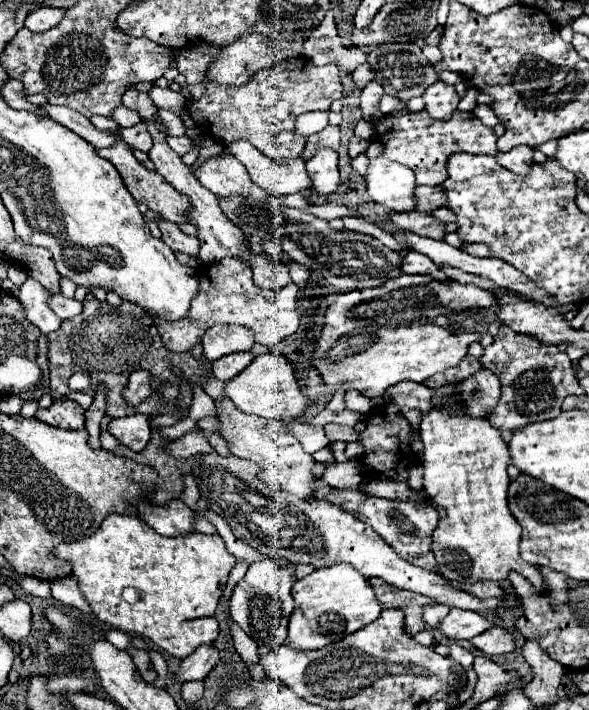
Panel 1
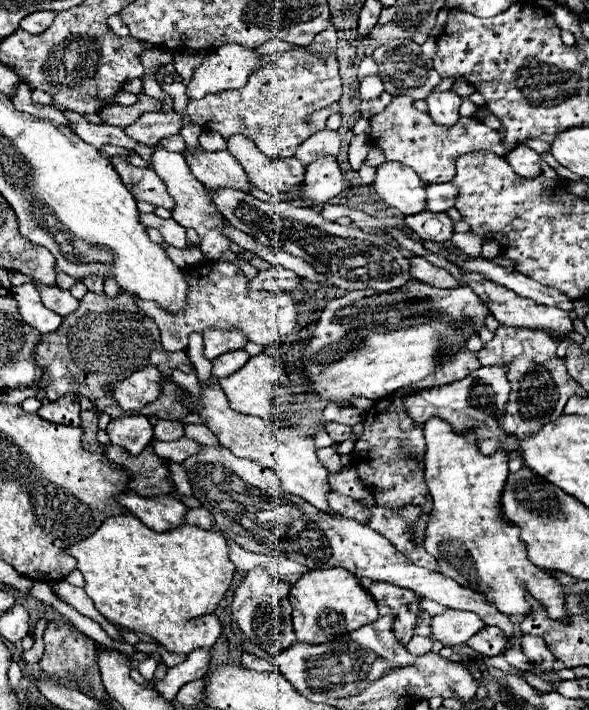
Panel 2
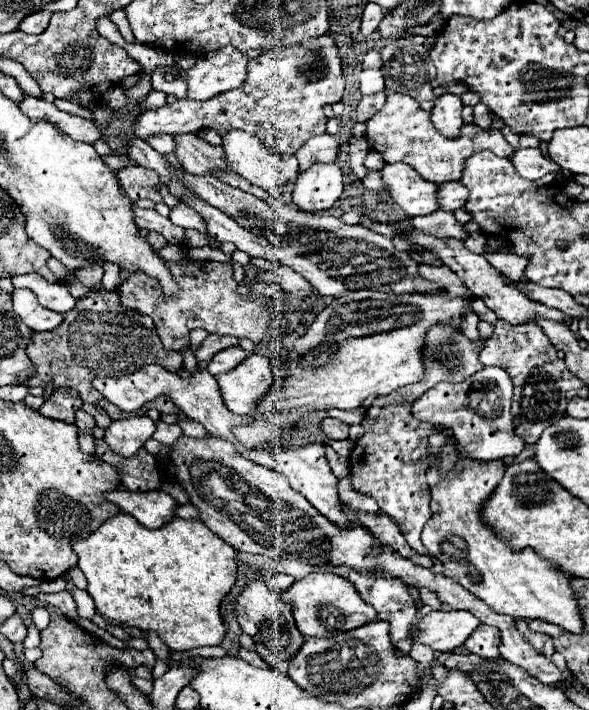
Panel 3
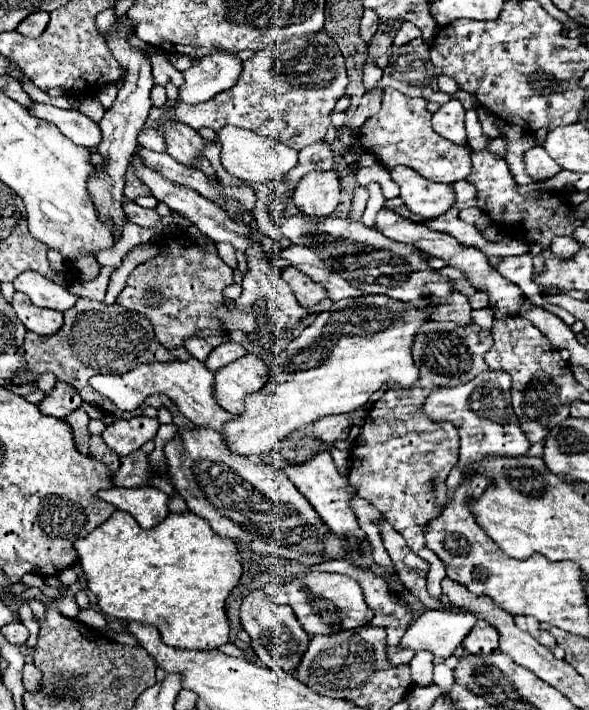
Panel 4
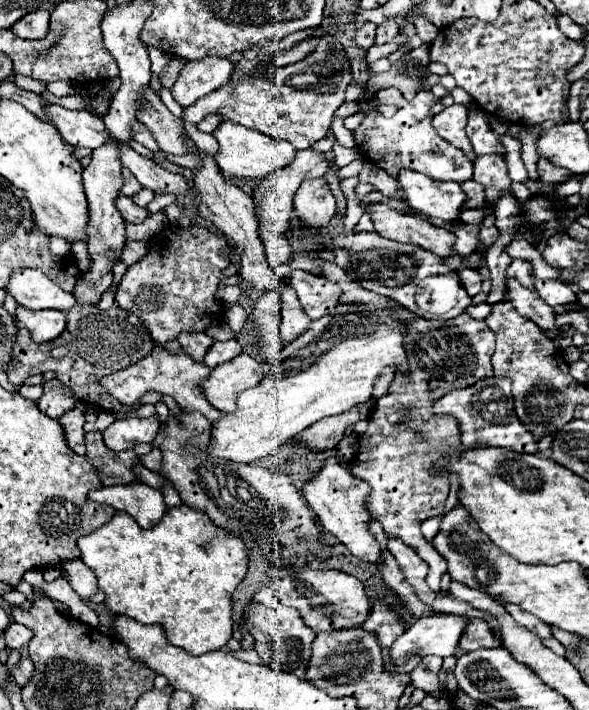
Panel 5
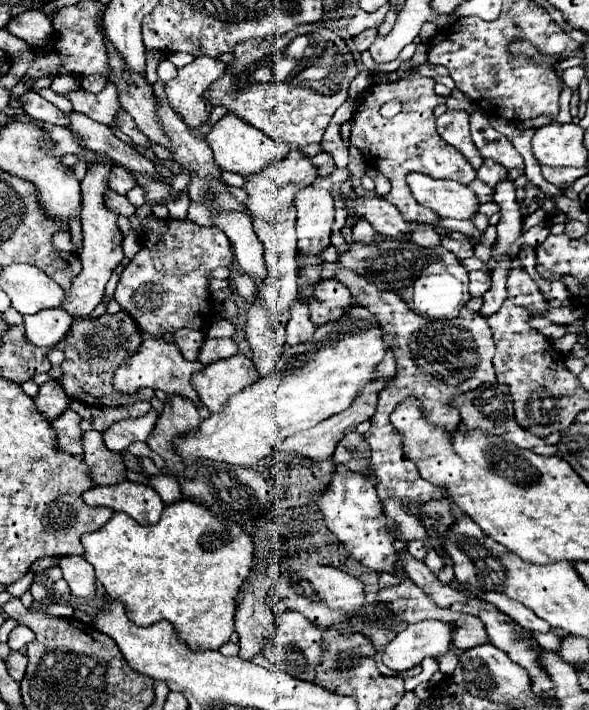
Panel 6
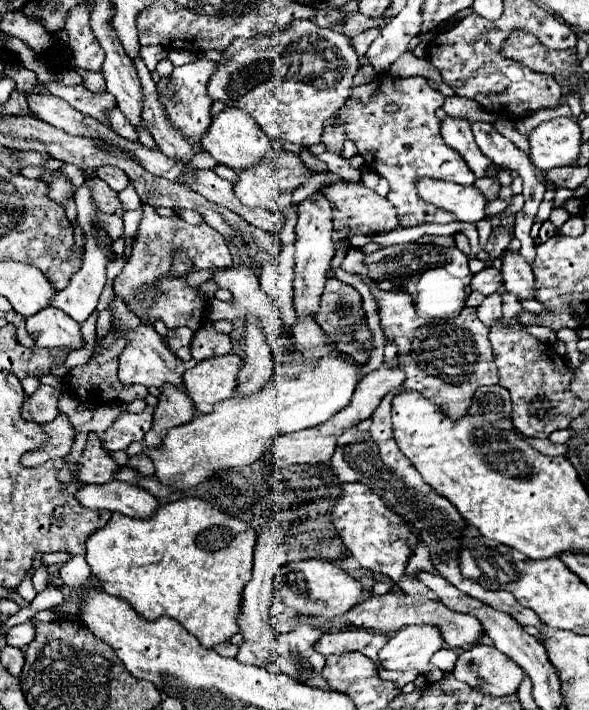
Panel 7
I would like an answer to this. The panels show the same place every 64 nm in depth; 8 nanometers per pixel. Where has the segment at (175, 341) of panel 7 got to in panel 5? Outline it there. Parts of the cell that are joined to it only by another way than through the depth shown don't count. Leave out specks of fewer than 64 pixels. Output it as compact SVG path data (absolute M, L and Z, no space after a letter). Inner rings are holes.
M182 332L182 334L178 336L178 342L180 342L182 350L184 350L188 356L192 356L192 360L202 362L204 352L212 346L214 340L212 340L210 336L206 336L204 332Z

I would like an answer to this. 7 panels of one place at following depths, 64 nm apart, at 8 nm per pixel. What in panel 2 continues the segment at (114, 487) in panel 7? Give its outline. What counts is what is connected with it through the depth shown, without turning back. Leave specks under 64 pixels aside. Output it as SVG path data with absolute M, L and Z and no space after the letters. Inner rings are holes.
M126 490L118 494L116 500L156 532L166 532L178 524L184 524L184 514L188 510L172 494L144 498L140 494L134 494L132 490Z

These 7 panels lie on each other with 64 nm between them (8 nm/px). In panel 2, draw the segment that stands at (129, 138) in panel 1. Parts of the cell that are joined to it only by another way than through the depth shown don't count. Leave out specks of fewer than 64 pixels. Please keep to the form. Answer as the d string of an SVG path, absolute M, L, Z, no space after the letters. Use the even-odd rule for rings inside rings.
M174 110L170 112L146 112L142 114L134 124L132 130L128 128L128 136L132 136L140 144L156 146L160 138L166 138L170 134L180 134L184 126L184 116L176 114Z

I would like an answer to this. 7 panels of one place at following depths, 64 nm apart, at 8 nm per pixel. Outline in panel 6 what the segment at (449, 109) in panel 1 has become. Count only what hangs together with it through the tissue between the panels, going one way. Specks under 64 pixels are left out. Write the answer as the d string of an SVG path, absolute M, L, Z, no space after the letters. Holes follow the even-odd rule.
M448 110L438 118L438 134L446 140L446 144L454 146L464 154L464 158L472 164L474 170L480 168L484 158L476 150L472 136L470 136L470 124L468 124L468 114L458 112L458 110Z

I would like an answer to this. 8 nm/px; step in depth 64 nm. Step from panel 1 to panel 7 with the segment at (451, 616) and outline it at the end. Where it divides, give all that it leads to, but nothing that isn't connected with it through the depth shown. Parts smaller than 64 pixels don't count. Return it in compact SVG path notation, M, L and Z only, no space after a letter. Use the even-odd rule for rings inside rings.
M406 626L400 632L396 632L388 640L388 644L378 652L378 660L384 670L418 670L418 672L426 674L428 680L432 680L432 676L438 670L432 668L430 658L442 646L444 646L444 640L442 640L442 634L438 628L434 628L434 626Z

